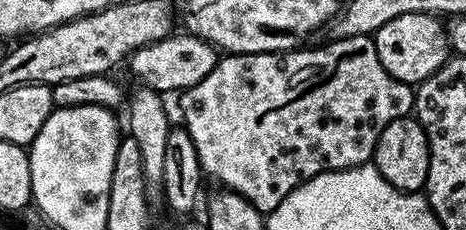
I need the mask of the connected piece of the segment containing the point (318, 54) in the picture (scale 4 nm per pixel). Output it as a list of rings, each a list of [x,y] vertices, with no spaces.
[[[361,35],[360,37],[336,39],[327,44],[327,47],[314,47],[311,51],[295,49],[276,53],[256,53],[255,55],[227,54],[225,57],[219,58],[212,73],[208,73],[208,77],[204,77],[204,81],[181,92],[183,119],[181,122],[196,145],[202,174],[207,180],[215,179],[218,185],[225,190],[243,195],[257,211],[269,213],[276,209],[276,205],[280,205],[280,201],[284,201],[284,197],[288,197],[288,193],[292,193],[301,183],[315,179],[320,173],[358,169],[373,160],[374,146],[380,133],[384,133],[384,128],[392,121],[407,118],[413,112],[415,88],[411,84],[401,83],[399,79],[392,77],[392,73],[388,73],[388,69],[384,69],[384,65],[380,65],[380,57],[376,53],[376,45],[371,36]]]

